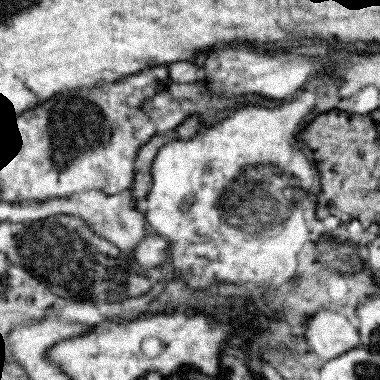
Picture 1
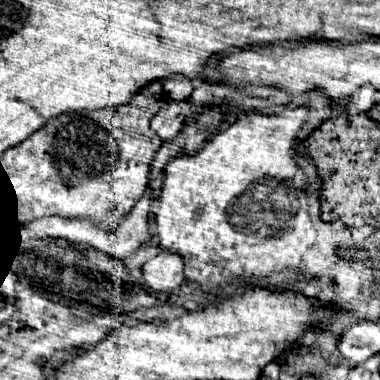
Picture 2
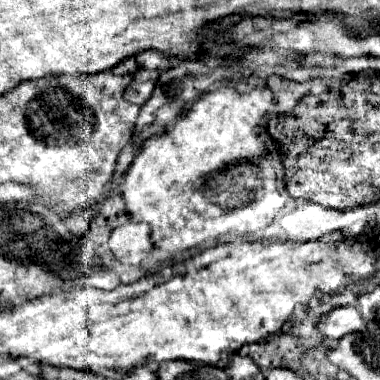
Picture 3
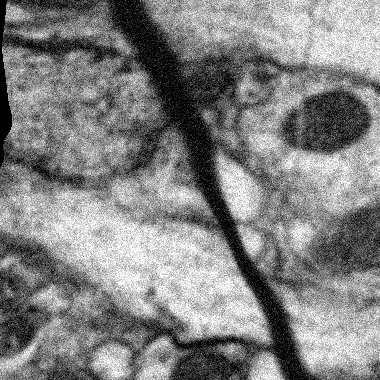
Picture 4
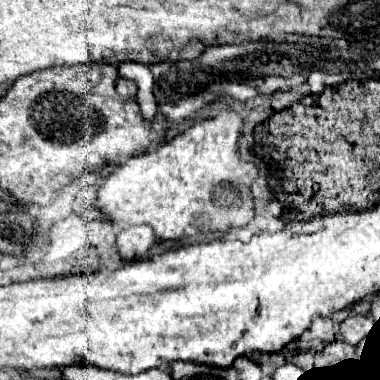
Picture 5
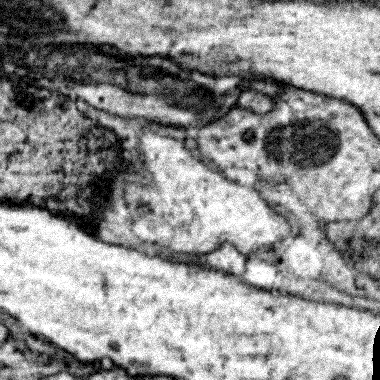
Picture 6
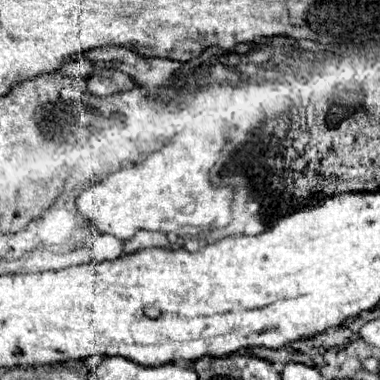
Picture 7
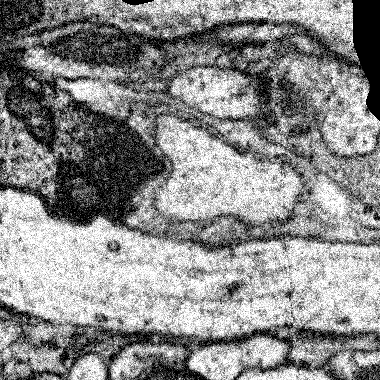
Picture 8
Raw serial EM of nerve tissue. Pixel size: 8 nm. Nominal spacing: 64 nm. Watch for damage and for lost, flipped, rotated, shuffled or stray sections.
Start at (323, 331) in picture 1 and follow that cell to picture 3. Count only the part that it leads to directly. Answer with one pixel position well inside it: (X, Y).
(343, 320)

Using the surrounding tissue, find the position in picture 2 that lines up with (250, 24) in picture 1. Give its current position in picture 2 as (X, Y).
(246, 31)

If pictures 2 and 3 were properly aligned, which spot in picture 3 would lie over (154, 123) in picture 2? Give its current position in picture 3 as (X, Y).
(129, 91)

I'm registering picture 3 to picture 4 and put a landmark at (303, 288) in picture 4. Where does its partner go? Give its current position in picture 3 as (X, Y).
(64, 280)

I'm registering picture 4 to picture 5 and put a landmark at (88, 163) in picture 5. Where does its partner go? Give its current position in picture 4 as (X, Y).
(294, 167)

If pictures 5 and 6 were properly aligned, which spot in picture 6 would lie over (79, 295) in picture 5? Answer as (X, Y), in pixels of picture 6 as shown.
(279, 318)

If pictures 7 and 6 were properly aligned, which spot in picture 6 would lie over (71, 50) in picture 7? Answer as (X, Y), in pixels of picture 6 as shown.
(300, 72)

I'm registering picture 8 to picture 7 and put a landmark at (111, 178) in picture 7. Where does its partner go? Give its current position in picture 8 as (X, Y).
(261, 159)

